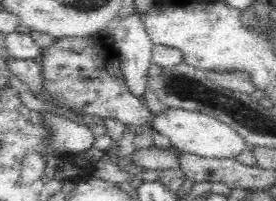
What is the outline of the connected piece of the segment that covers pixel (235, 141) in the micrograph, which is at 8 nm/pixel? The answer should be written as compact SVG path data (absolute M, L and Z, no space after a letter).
M168 108L165 112L159 113L154 117L151 127L168 137L176 149L203 157L234 158L248 148L242 135L233 131L233 128L226 123L206 113Z

